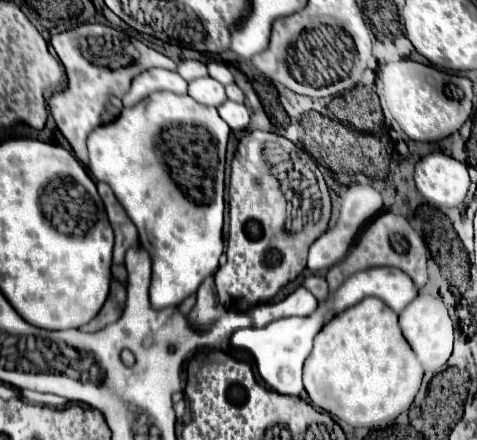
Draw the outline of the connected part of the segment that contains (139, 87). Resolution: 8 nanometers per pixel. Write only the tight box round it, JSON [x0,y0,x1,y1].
[123,69,187,107]

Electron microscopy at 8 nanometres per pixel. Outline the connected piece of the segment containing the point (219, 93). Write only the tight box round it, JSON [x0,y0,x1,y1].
[189,77,227,107]

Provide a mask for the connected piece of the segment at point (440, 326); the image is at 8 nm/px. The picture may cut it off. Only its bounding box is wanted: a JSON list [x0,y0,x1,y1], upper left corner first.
[399,295,453,373]

